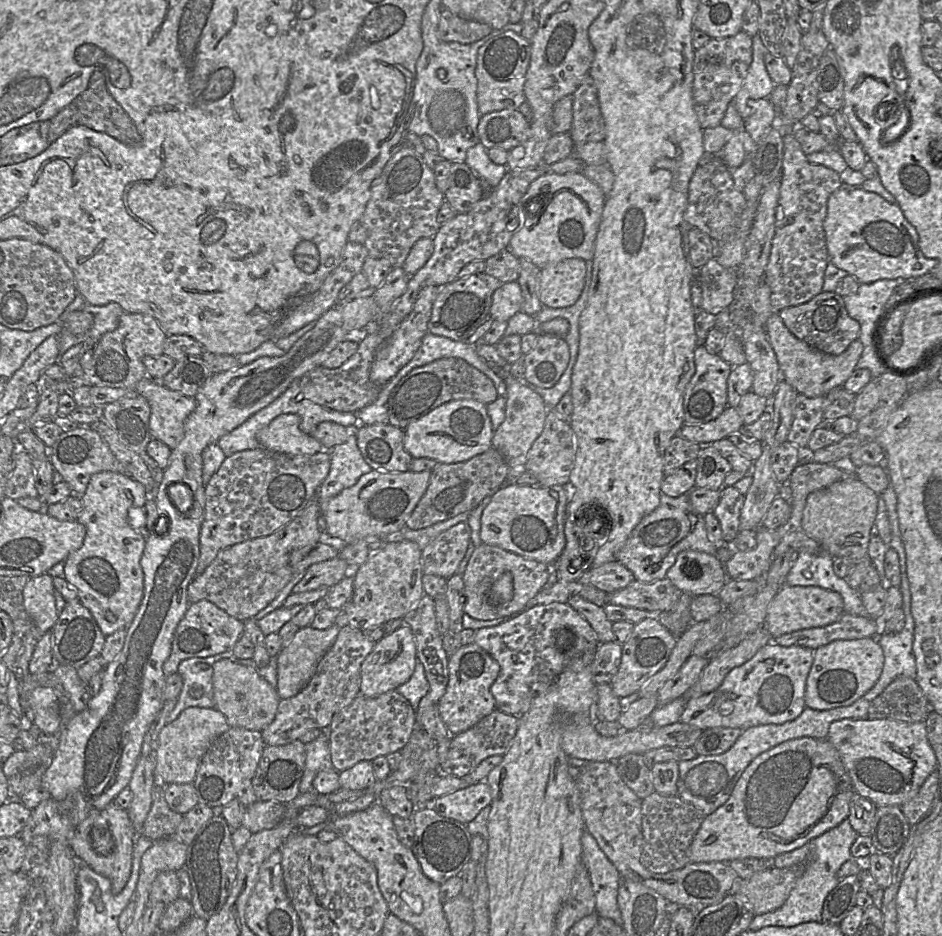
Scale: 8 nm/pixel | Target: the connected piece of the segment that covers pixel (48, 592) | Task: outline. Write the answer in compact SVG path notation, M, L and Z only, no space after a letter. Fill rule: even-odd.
M48 573L30 577L23 589L23 599L26 612L41 634L52 630L59 616L53 577Z

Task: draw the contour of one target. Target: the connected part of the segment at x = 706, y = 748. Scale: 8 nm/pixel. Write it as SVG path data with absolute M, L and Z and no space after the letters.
M713 727L703 730L693 748L698 755L719 755L730 749L742 733L740 728Z

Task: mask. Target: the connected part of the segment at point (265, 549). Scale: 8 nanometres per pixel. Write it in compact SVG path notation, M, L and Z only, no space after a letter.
M316 493L293 520L272 534L236 543L221 550L204 572L197 574L189 584L188 602L195 604L200 600L208 600L241 621L254 618L293 578L294 572L289 563L290 553L327 538L322 531Z

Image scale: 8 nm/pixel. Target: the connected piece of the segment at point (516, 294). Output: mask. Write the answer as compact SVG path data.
M517 281L501 284L492 295L490 314L497 321L508 321L522 308L522 292Z

